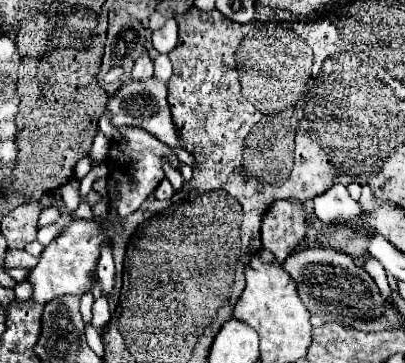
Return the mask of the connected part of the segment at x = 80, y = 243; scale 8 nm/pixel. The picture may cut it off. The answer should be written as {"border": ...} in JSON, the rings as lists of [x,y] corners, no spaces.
{"border":[[[71,220],[59,238],[55,238],[41,254],[39,264],[31,270],[29,282],[33,284],[33,300],[39,304],[47,304],[53,298],[75,294],[81,296],[95,284],[93,272],[97,268],[101,246],[109,242],[109,236],[95,220]]]}

